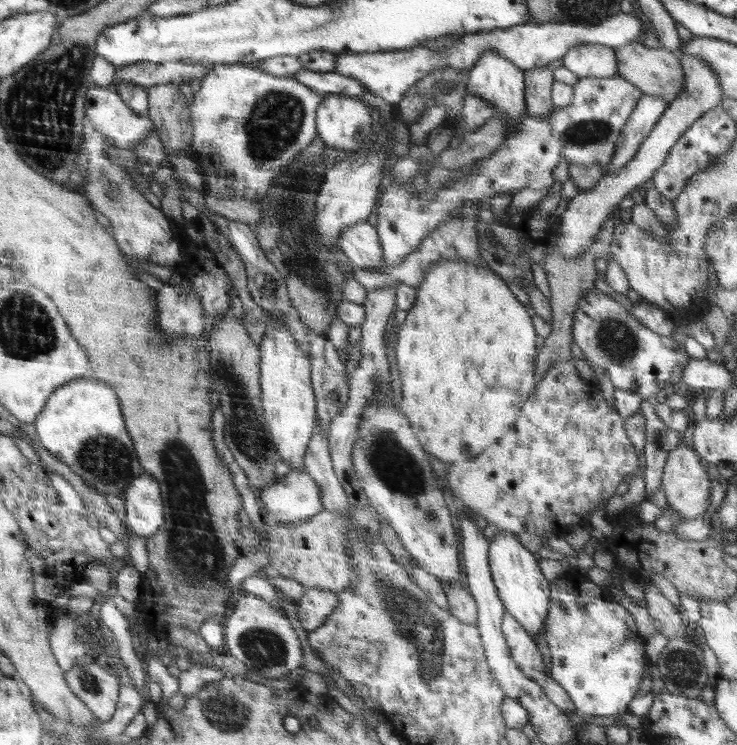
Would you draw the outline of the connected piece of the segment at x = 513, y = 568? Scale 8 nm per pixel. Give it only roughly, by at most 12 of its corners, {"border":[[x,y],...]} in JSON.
{"border":[[515,533],[489,540],[505,610],[534,640],[552,604],[548,580]]}

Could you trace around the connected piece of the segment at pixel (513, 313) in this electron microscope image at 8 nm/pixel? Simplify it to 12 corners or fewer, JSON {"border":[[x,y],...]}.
{"border":[[441,260],[398,326],[402,412],[447,465],[510,430],[537,327]]}

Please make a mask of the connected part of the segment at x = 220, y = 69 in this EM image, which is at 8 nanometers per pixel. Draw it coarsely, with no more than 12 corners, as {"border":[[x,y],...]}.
{"border":[[216,64],[189,106],[214,198],[256,201],[317,139],[325,96]]}

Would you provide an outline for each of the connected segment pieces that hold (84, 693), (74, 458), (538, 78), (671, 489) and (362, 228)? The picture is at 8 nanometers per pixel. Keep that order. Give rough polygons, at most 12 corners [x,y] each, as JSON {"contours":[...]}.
{"contours":[[[87,659],[66,680],[98,721],[117,713],[120,680]],[[87,377],[53,392],[37,442],[88,486],[144,473],[120,399]],[[552,69],[524,71],[529,118],[548,120],[554,104]],[[681,444],[668,453],[661,488],[686,520],[710,506],[700,455]],[[367,221],[342,231],[337,244],[355,268],[385,259],[380,234]]]}

